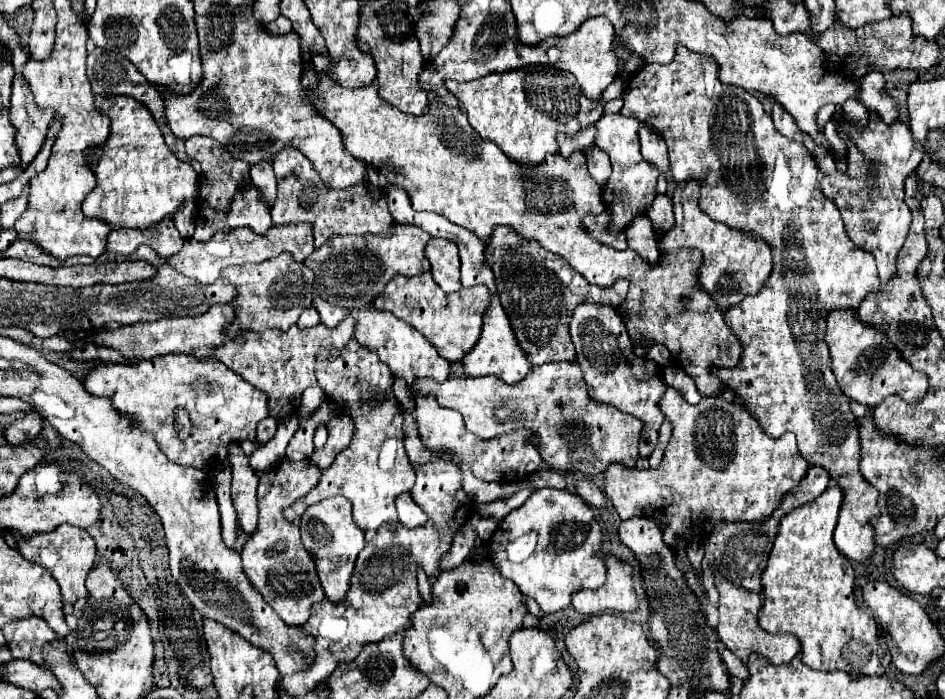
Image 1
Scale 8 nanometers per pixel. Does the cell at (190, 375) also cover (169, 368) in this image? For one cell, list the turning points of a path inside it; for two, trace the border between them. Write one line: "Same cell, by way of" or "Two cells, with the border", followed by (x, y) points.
Same cell, by way of (179, 373)

